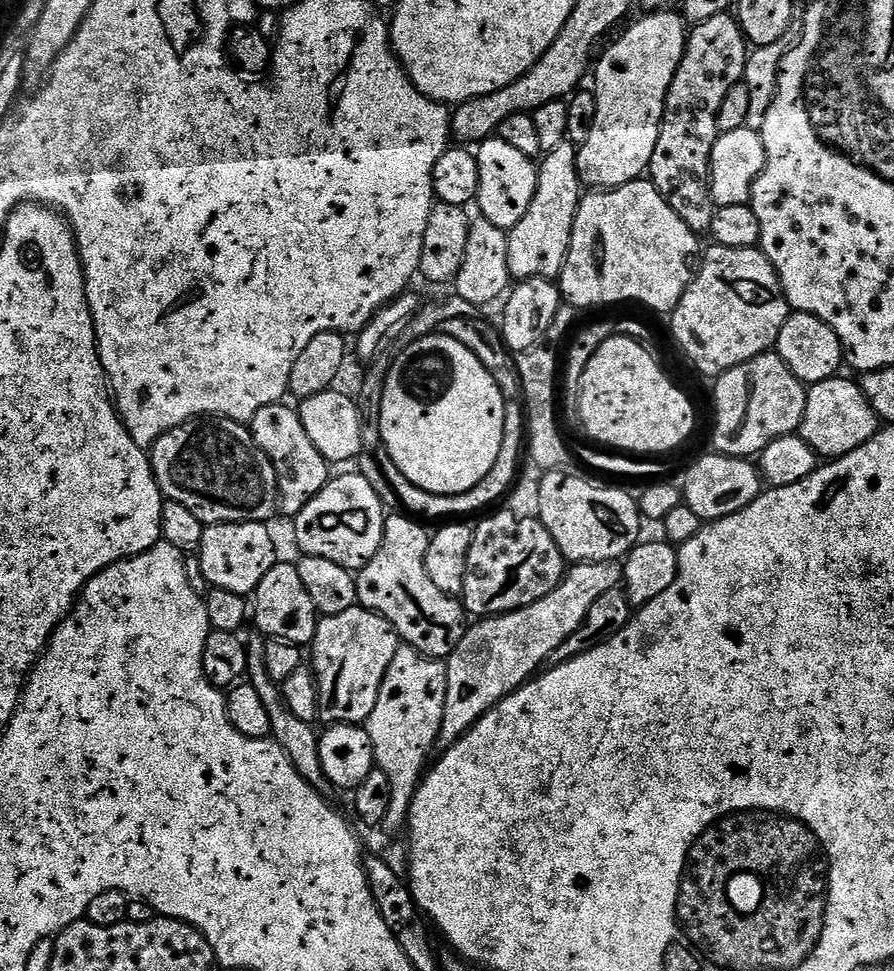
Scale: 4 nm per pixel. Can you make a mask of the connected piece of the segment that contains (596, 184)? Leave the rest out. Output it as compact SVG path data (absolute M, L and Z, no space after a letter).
M661 10L644 14L604 53L599 53L594 64L598 115L590 138L579 145L576 153L581 185L607 190L641 179L647 173L650 158L654 158L654 146L658 146L666 94L684 57L685 43L683 15L676 10Z

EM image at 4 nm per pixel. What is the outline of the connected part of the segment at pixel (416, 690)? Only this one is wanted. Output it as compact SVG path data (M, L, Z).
M402 646L386 670L378 702L366 721L376 755L375 767L381 768L386 778L390 778L390 810L386 810L382 825L382 831L392 836L388 838L399 837L396 835L405 831L412 799L426 771L424 759L431 754L432 747L437 747L446 706L447 681L448 665L445 661L431 660L418 650Z

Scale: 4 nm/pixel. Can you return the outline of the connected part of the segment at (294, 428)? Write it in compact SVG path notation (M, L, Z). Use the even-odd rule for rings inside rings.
M288 402L262 406L254 414L250 422L250 431L254 442L270 458L274 466L274 474L278 482L278 512L282 517L294 518L314 497L327 486L330 479L330 465L322 454L318 454L318 446L310 442L306 435L306 426L302 426L302 418L295 407L292 408Z

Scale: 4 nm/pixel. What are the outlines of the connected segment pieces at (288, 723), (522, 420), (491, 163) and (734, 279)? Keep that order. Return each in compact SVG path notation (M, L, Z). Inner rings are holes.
M260 634L255 635L250 638L247 637L246 640L248 650L246 680L247 683L254 686L254 690L258 690L258 695L262 697L262 703L266 706L266 714L270 717L270 726L272 727L271 739L275 740L278 746L282 746L282 750L286 750L286 758L290 758L294 770L298 770L298 774L302 774L302 778L308 784L312 785L313 788L327 789L329 783L326 774L322 770L320 738L317 729L313 725L302 722L302 718L297 718L290 710L290 706L286 706L286 698L281 685L277 681L272 680L266 670L265 637Z
M509 403L506 407L502 450L498 450L498 462L494 462L494 466L490 466L490 474L486 474L486 478L482 478L482 482L478 482L478 486L474 486L457 496L439 496L433 492L422 490L413 484L408 484L405 487L403 483L393 483L393 492L401 502L407 501L408 492L410 495L417 496L420 499L420 504L416 504L410 509L413 517L423 518L425 521L440 520L436 522L444 522L449 518L472 518L468 516L474 515L475 512L481 511L480 513L483 513L488 510L483 510L483 508L488 508L491 504L498 503L511 490L512 483L515 482L516 475L520 472L520 452L522 456L526 448L526 412L519 403L516 404Z
M502 138L484 140L475 149L474 155L480 175L479 215L497 227L511 230L522 222L526 210L530 210L530 204L534 202L539 176L537 161L522 154L522 150L514 150L514 146Z
M712 246L712 249L703 253L702 259L698 264L698 271L695 273L692 285L684 292L684 297L678 302L678 306L670 314L672 320L672 336L680 343L682 351L688 355L688 360L701 372L704 376L712 376L711 378L719 378L723 372L734 370L734 366L742 366L742 362L750 362L754 358L758 358L769 350L775 349L776 339L782 330L782 326L786 322L786 318L790 315L788 300L784 297L784 288L780 285L778 274L774 270L774 266L766 258L766 254L760 251L759 247L755 248L722 248Z

